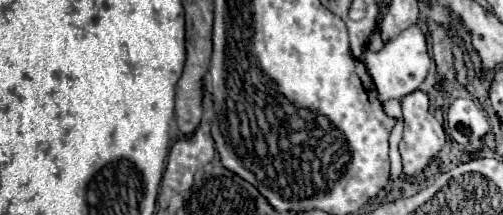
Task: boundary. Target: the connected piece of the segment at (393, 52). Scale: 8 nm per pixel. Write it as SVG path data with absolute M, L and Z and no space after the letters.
M419 26L407 28L397 38L387 42L379 52L365 50L359 60L365 64L369 76L373 78L373 84L379 92L381 102L391 100L391 98L401 100L409 92L417 90L421 86L421 82L425 80L429 66L431 66L431 58L429 58L429 52L427 52L427 40L425 40L425 34L421 32Z

